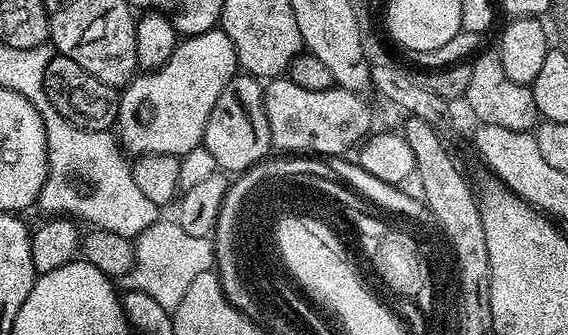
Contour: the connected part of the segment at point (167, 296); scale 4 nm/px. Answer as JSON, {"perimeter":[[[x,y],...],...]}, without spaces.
{"perimeter":[[[158,219],[133,241],[135,263],[127,276],[132,290],[150,295],[163,309],[172,312],[179,307],[187,288],[199,277],[214,268],[216,252],[214,242],[208,238],[188,235],[174,220]]]}

